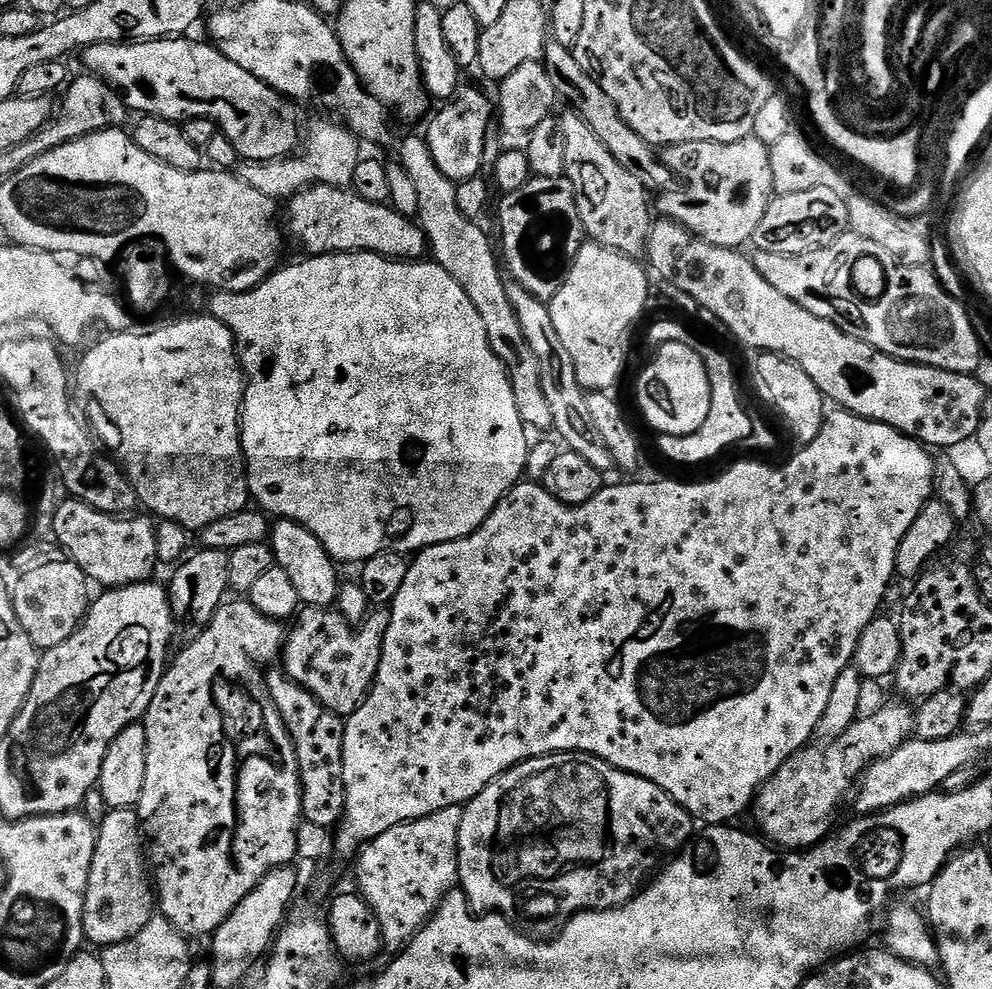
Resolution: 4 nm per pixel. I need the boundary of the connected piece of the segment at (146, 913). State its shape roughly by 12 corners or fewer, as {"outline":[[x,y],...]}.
{"outline":[[135,809],[98,826],[85,939],[120,944],[156,898]]}

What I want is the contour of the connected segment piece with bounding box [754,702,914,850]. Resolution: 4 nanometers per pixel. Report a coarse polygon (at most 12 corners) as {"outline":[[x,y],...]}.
{"outline":[[888,702],[795,752],[756,793],[759,831],[807,850],[868,765],[913,735]]}

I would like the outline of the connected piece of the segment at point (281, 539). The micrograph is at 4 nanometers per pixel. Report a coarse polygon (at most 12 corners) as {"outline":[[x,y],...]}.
{"outline":[[277,519],[276,567],[301,605],[335,605],[338,564],[310,530]]}

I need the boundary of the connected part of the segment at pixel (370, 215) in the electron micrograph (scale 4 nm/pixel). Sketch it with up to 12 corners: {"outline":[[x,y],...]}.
{"outline":[[325,184],[287,201],[308,256],[420,262],[419,223]]}

